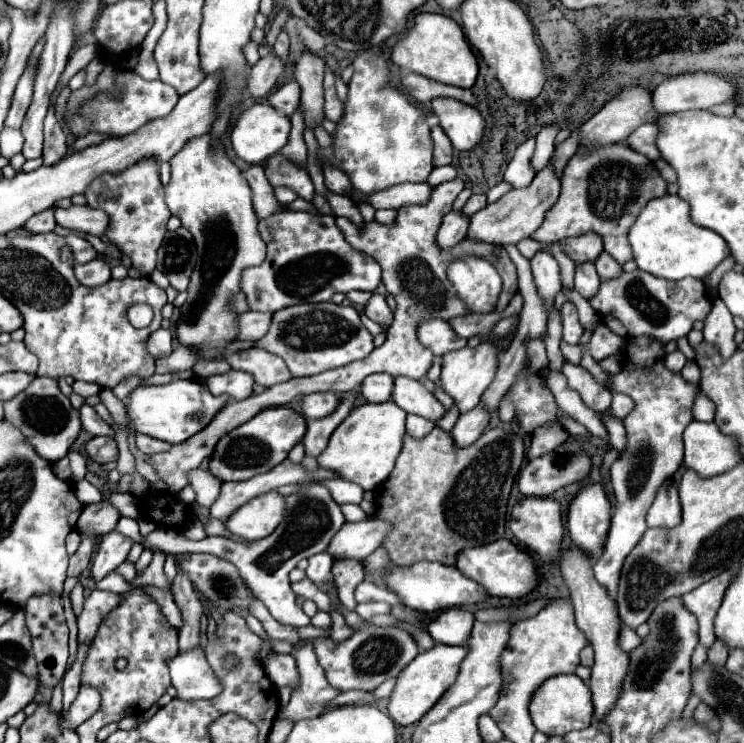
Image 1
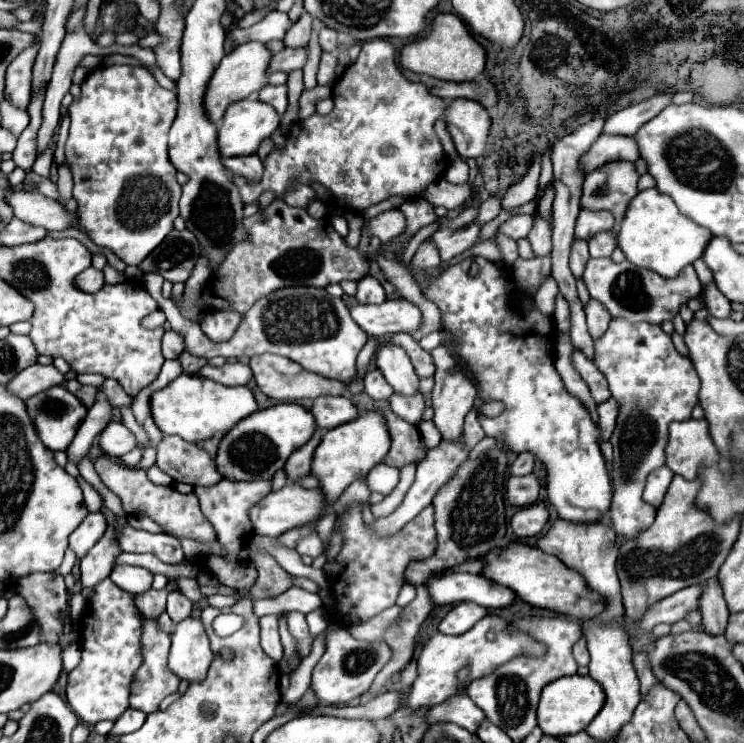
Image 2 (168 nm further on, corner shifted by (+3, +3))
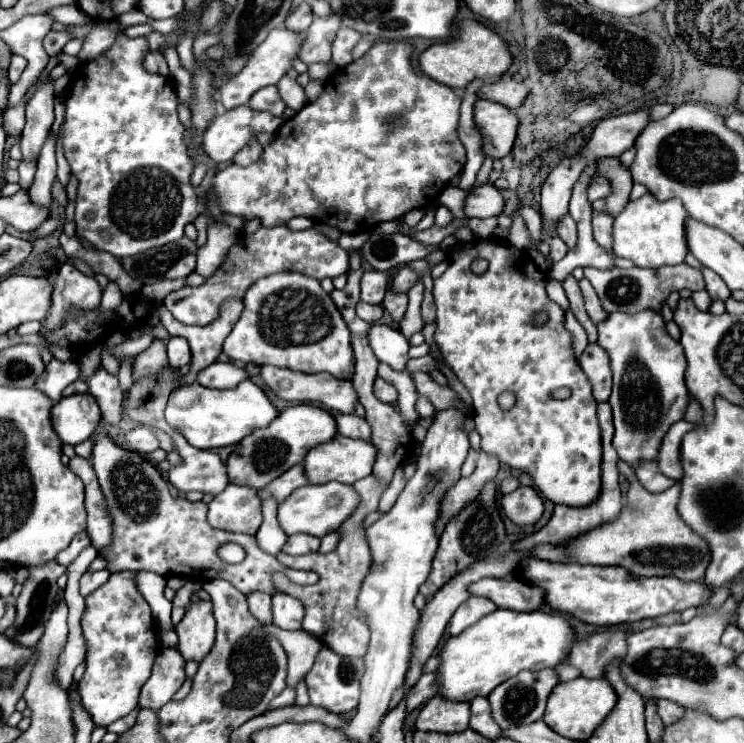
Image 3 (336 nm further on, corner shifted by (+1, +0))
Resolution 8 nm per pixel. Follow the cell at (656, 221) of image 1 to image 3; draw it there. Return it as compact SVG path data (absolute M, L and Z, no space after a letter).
M650 194L628 202L626 208L614 220L614 244L612 252L622 258L630 258L636 266L644 268L660 268L660 266L676 266L684 262L688 252L684 244L684 206L680 200L656 200Z

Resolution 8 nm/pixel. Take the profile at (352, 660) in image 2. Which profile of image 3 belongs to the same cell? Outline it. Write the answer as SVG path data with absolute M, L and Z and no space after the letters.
M322 646L312 670L304 678L304 682L308 686L308 694L310 694L310 704L322 706L334 714L346 714L346 712L354 710L358 704L358 694L360 694L360 676L364 674L362 662L364 662L362 658L336 656L336 654L332 654L330 648Z

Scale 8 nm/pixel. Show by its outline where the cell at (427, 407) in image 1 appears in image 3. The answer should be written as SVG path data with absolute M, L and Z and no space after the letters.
M372 324L368 330L368 344L380 362L404 370L410 344L400 330L394 330L386 324Z

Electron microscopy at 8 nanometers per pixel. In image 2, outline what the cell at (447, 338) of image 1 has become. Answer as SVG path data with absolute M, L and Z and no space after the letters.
M388 299L384 305L354 305L350 307L352 319L376 339L384 339L392 333L410 333L414 335L420 329L422 313L416 305L404 299Z

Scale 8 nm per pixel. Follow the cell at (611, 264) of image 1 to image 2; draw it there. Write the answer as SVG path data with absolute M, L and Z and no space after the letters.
M606 231L600 233L600 237L592 237L588 245L590 245L590 257L610 257L616 247L616 239L612 231Z

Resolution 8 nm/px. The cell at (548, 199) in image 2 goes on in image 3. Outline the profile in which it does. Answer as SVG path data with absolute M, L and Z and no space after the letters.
M638 110L598 122L588 146L582 150L590 162L596 162L602 156L622 156L628 148L634 146L634 140L648 124L648 112Z

